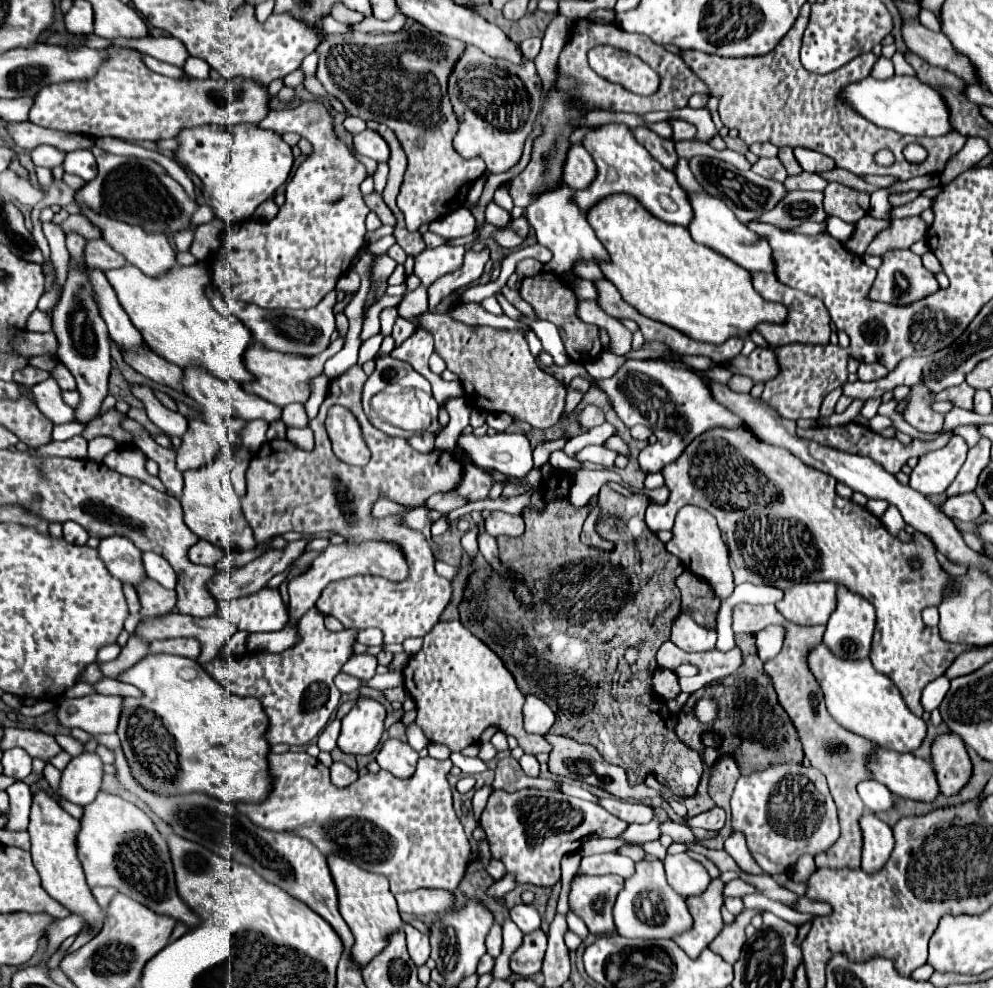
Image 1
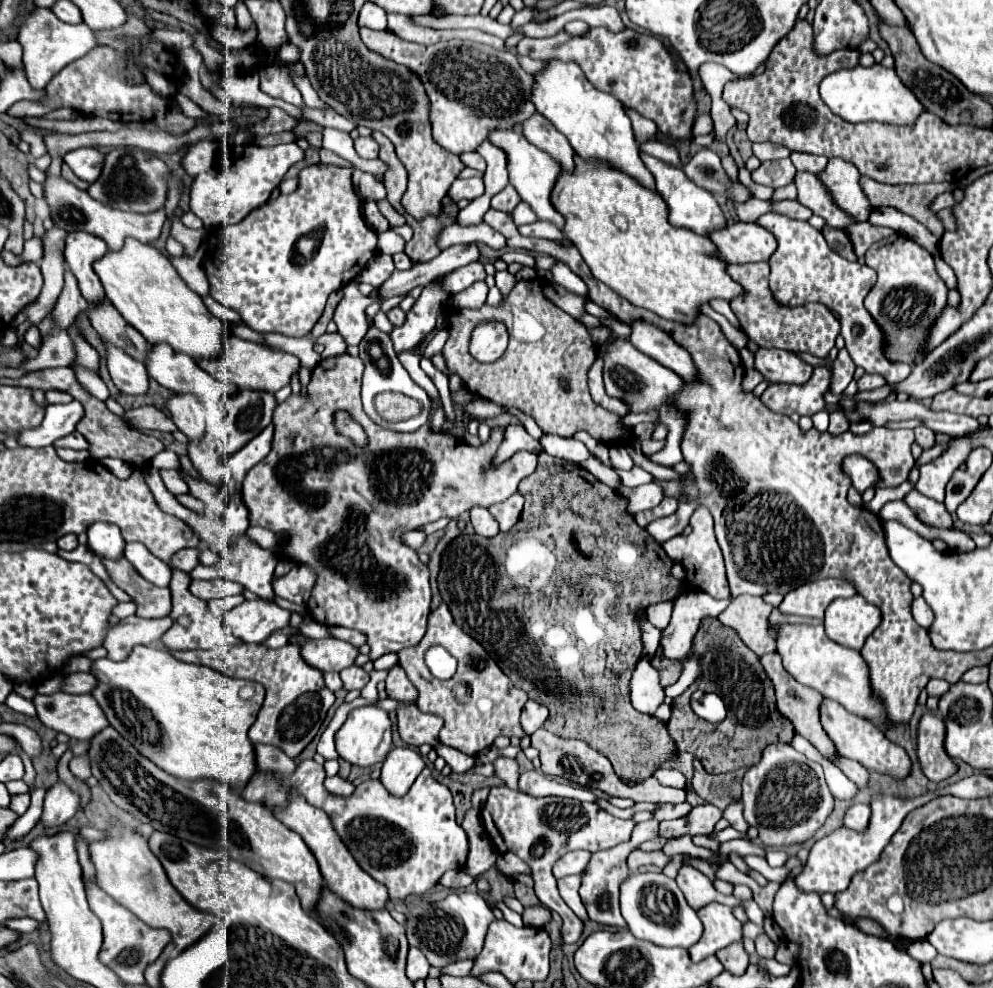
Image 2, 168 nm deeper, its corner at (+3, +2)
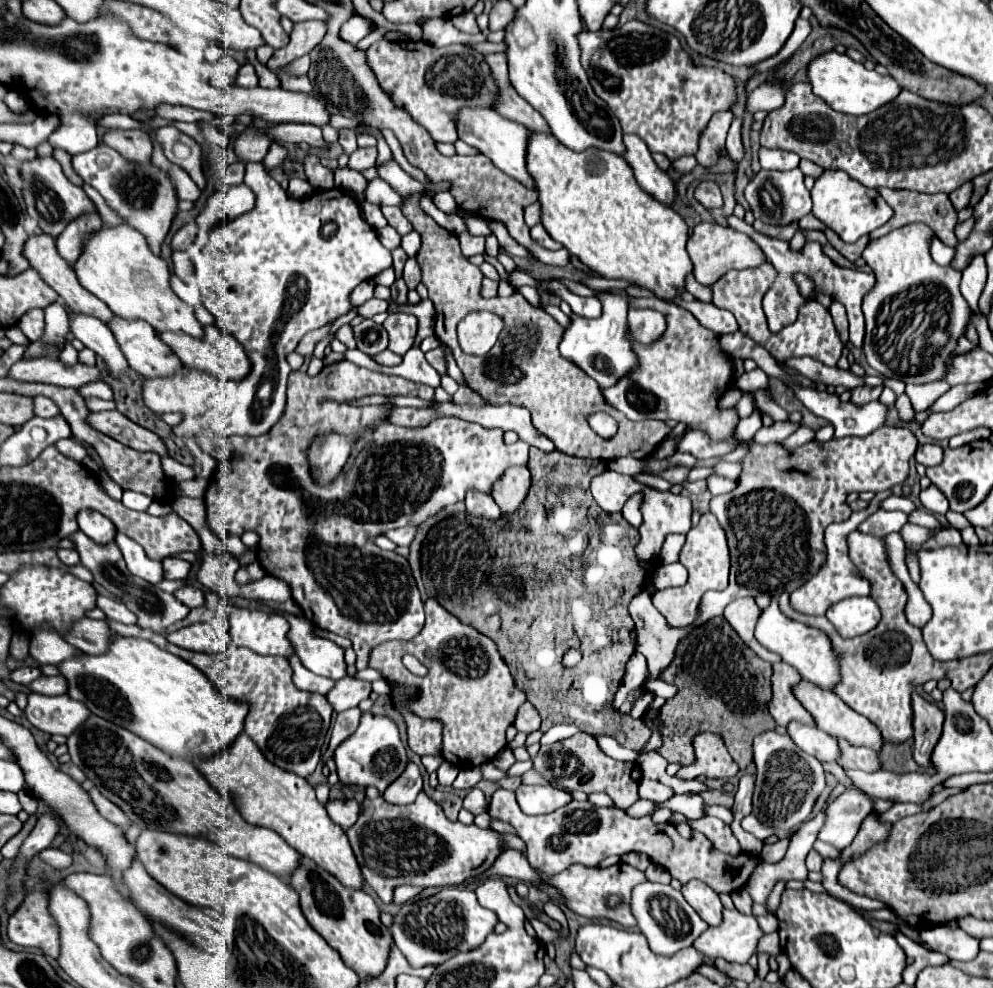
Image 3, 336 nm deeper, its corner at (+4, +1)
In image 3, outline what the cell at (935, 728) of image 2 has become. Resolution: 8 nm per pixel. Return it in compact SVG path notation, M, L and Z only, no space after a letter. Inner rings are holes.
M915 692L913 694L913 730L915 730L913 760L921 768L931 766L931 754L933 754L933 746L941 736L941 726L943 726L943 712Z

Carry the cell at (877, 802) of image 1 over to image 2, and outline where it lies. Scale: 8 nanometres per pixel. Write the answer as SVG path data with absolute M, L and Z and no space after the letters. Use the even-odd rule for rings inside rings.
M836 753L836 755L832 757L832 763L834 763L846 777L850 777L850 779L856 783L856 787L864 787L864 785L868 783L868 769L862 767L858 761L852 761L852 759L842 757L842 755Z

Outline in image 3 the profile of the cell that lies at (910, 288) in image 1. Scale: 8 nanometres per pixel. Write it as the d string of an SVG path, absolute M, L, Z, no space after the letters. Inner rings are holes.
M909 224L873 240L863 252L865 262L871 266L877 278L875 288L863 298L863 314L867 324L863 352L869 366L875 368L881 376L897 378L905 384L927 384L939 380L941 374L945 374L945 360L953 352L957 338L965 334L965 326L971 316L971 308L959 292L961 272L943 268L931 260L929 236L929 226Z

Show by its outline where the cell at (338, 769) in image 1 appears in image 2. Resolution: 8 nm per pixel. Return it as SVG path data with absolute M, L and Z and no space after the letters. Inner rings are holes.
M338 775L326 777L324 787L326 787L326 791L328 791L330 795L338 795L338 797L350 797L350 795L354 793L354 785L352 785L350 781L338 777Z

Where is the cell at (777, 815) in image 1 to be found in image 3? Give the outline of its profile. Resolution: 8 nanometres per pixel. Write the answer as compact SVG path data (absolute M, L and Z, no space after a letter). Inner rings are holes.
M765 732L753 742L753 760L757 766L753 790L753 814L777 834L787 834L807 822L821 792L825 790L825 770L819 760L797 750L789 736Z

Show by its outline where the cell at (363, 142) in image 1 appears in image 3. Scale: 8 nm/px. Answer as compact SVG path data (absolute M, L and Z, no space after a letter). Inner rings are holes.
M357 148L351 156L349 156L349 168L361 172L365 168L371 168L377 160L377 148Z

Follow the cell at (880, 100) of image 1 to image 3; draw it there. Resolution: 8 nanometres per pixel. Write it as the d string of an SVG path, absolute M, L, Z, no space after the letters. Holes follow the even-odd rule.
M835 50L813 58L807 68L807 76L813 84L813 92L825 100L833 110L851 116L869 114L897 98L901 94L901 86L891 76L881 76L875 70L867 70L863 64L853 62L847 54L837 54Z

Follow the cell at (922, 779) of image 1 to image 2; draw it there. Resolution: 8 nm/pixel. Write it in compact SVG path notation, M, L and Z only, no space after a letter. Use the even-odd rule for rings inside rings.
M822 699L820 713L822 713L822 717L820 717L822 727L828 733L828 737L834 741L838 753L862 763L866 769L874 769L878 773L888 773L898 779L902 779L910 773L912 763L910 763L906 751L900 745L886 739L882 729L878 729L872 721L866 721L864 717L856 717L854 713L846 711L838 701L832 701L832 699Z

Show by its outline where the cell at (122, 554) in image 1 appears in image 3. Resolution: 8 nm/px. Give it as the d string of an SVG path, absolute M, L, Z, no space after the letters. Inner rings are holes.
M81 510L77 514L77 522L79 522L79 530L85 532L93 542L99 542L101 546L107 546L109 542L115 540L115 534L117 534L115 524L99 512Z

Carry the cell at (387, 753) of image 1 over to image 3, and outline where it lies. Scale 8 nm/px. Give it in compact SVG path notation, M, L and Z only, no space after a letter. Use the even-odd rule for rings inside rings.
M409 762L409 766L405 766L401 778L397 778L397 782L389 784L389 790L385 790L383 798L393 804L411 804L417 798L421 784L423 784L423 780L421 780L419 766Z

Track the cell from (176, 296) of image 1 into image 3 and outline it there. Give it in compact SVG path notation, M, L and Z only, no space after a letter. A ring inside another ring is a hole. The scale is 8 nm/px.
M105 226L105 228L101 228L101 232L93 234L89 238L89 242L85 242L83 254L75 262L73 270L79 278L79 282L89 292L93 292L97 298L101 298L117 316L145 320L157 332L183 332L183 334L189 334L193 338L203 338L203 326L195 318L193 308L189 304L185 304L181 298L177 298L177 294L173 294L173 290L171 290L171 282L169 282L171 272L169 272L167 262L149 250L149 244L145 242L145 236L141 232L137 232L129 226L113 226L113 228Z

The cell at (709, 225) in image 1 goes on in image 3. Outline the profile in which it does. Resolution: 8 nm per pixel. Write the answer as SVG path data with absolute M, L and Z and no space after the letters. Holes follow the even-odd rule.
M625 134L623 142L627 148L627 152L623 156L629 162L629 166L635 170L635 178L637 178L639 186L645 192L649 192L649 196L653 196L657 202L671 206L677 196L675 180L669 176L667 170L661 170L655 164L649 148L645 146L645 142L639 136Z

